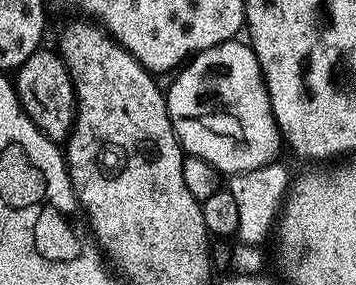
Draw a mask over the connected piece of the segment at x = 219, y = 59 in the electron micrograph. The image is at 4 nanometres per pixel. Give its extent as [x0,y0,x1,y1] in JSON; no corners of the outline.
[165,41,281,176]

